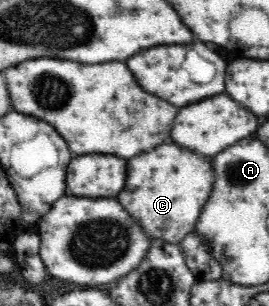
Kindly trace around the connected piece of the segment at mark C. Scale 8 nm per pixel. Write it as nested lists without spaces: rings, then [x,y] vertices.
[[[159,145],[153,151],[137,155],[131,161],[127,161],[127,185],[119,193],[119,201],[127,212],[133,215],[132,219],[134,221],[137,219],[139,226],[152,239],[159,238],[178,245],[187,234],[195,231],[195,225],[201,216],[201,209],[213,191],[213,183],[215,183],[215,171],[213,171],[211,159],[207,161],[179,145]]]

